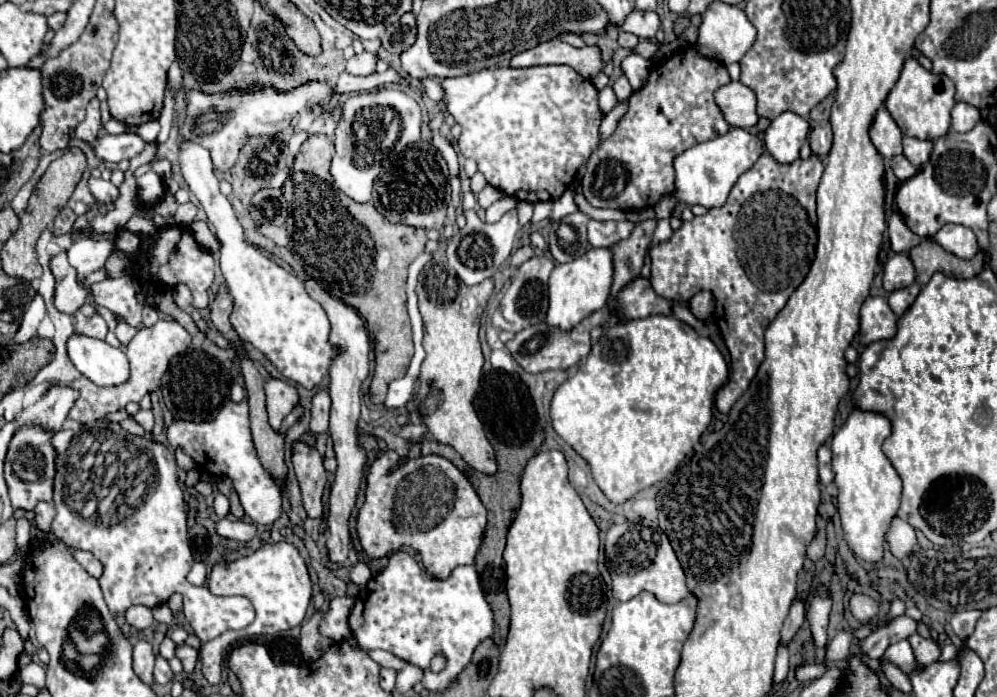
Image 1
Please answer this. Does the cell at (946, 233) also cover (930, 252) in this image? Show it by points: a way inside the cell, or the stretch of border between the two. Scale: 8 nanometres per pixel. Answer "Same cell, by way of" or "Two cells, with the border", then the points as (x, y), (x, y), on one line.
Two cells, with the border (930, 239), (941, 245), (945, 251), (961, 259), (973, 258), (980, 250)

